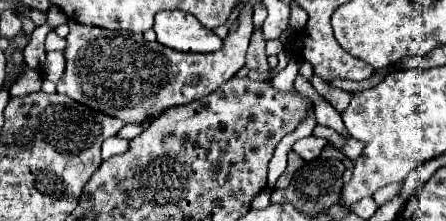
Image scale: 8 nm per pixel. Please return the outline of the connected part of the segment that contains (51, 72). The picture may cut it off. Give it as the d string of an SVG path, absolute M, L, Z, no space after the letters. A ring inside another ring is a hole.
M49 51L46 53L45 79L57 83L65 71L65 58L62 52Z

